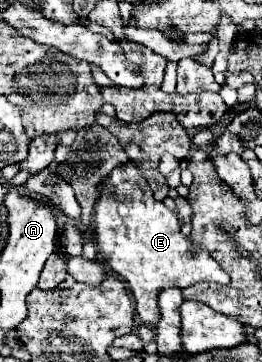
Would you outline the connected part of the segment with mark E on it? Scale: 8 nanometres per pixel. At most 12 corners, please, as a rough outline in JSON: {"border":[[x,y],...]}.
{"border":[[133,162],[95,204],[101,262],[159,322],[171,286],[229,284]]}

